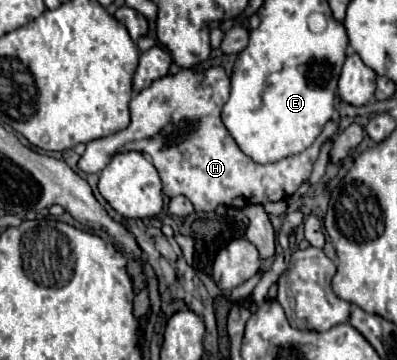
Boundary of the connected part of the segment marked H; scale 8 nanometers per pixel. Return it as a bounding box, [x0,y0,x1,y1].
[78,65,338,211]

